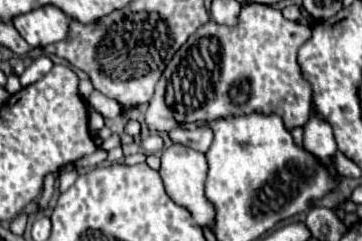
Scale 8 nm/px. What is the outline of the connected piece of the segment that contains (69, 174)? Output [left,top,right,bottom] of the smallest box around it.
[59,167,78,192]

